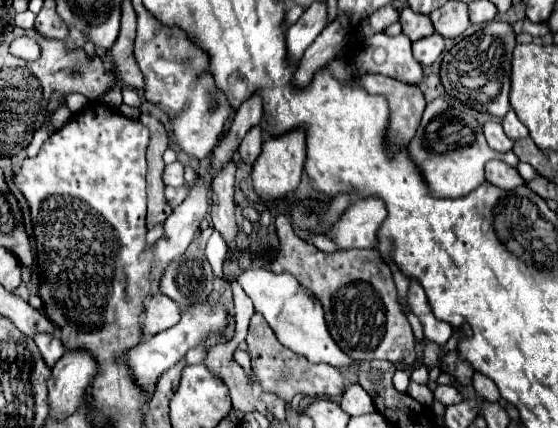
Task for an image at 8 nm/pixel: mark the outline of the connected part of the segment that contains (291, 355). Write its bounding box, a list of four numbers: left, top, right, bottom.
[247,314,343,404]

